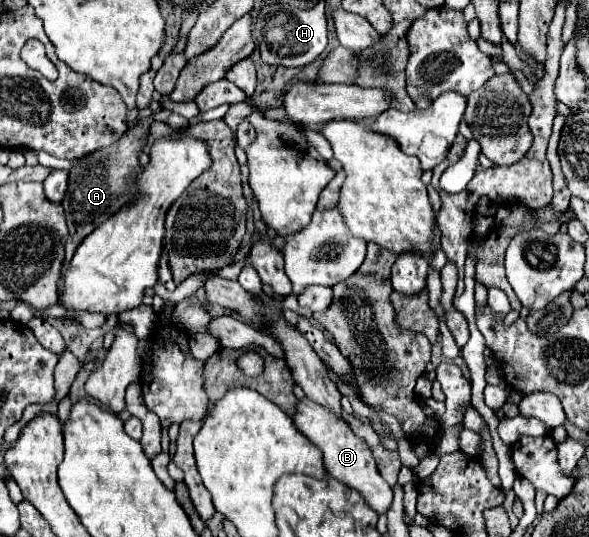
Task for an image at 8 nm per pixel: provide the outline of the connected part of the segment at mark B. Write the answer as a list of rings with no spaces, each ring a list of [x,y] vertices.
[[[308,398],[298,402],[298,414],[294,414],[294,424],[296,428],[308,436],[324,454],[324,466],[326,472],[340,480],[342,484],[346,484],[348,488],[360,492],[360,496],[364,498],[364,502],[376,512],[376,514],[386,514],[390,504],[392,504],[392,488],[388,486],[388,482],[380,476],[372,450],[358,438],[354,436],[354,432],[350,430],[350,424],[346,420],[334,418],[334,414],[330,414],[326,408],[318,406],[316,402],[310,402]]]

